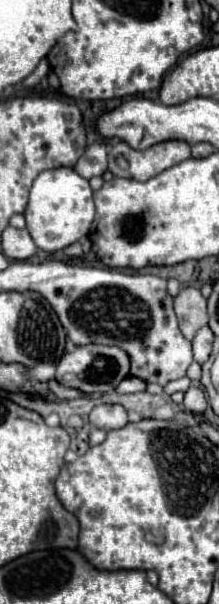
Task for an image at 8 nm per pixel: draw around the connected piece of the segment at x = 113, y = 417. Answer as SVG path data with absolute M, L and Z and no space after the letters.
M97 405L89 413L89 421L93 427L111 431L111 429L121 429L127 425L127 411L121 405Z

